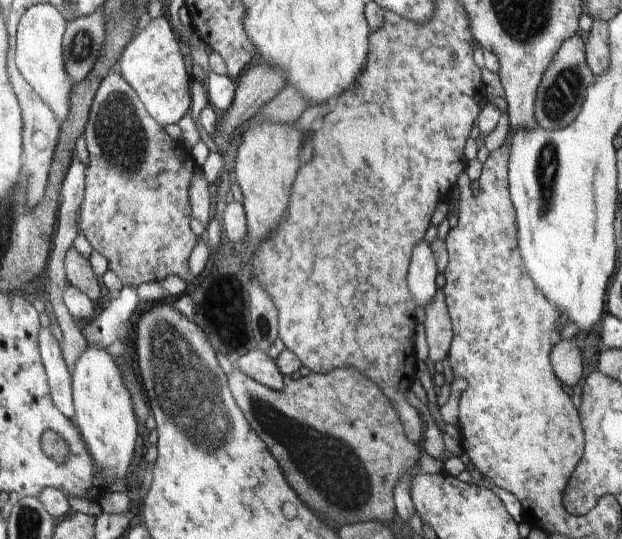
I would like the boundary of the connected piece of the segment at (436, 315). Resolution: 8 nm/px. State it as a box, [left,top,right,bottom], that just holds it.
[424,289,453,364]

